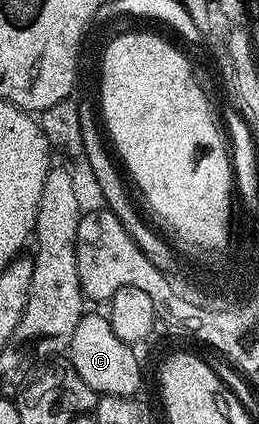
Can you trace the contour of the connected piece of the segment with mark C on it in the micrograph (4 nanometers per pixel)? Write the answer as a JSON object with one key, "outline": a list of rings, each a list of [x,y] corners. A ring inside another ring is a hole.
{"outline":[[[87,312],[77,324],[77,328],[73,328],[69,361],[77,376],[81,376],[81,380],[85,380],[85,384],[89,384],[89,388],[95,391],[96,395],[134,398],[143,386],[143,370],[139,367],[135,350],[136,347],[132,343],[122,342],[117,332],[113,332],[110,317],[106,313]]]}

